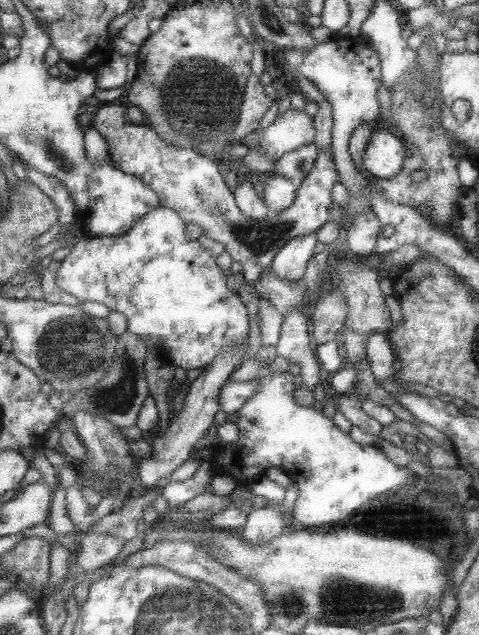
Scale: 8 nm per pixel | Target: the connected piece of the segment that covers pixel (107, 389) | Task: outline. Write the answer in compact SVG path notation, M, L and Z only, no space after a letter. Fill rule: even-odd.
M129 331L118 335L111 364L99 386L91 385L78 393L71 394L72 399L62 404L63 416L72 419L78 412L90 412L106 418L121 428L135 426L141 409L149 398L149 385L144 367L148 351L148 346L140 336Z

